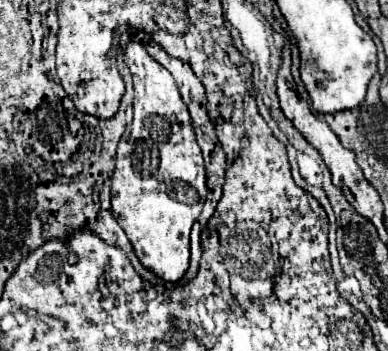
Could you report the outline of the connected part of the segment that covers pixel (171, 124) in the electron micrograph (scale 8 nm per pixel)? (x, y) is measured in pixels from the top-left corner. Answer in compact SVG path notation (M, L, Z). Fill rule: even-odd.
M140 42L126 46L124 60L134 78L134 122L116 152L112 214L132 242L140 264L166 282L178 282L188 270L190 230L208 194L202 152L172 74Z

